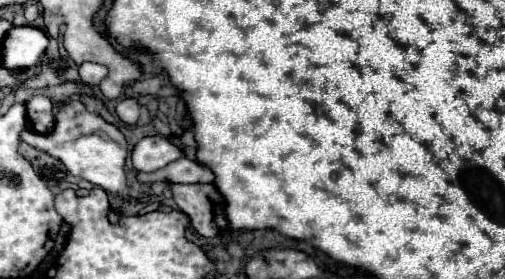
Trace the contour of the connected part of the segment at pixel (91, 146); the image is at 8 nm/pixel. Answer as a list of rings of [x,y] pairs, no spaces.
[[[78,102],[64,104],[56,116],[56,126],[50,134],[34,134],[30,130],[22,130],[22,140],[52,158],[60,160],[66,170],[72,176],[88,180],[92,186],[98,186],[106,190],[108,194],[114,194],[118,198],[128,200],[128,186],[126,186],[126,174],[124,160],[126,160],[126,140],[120,134],[120,130],[114,126],[114,140],[106,138],[106,132],[110,132],[108,122],[104,122],[100,116],[86,112],[86,108]]]

